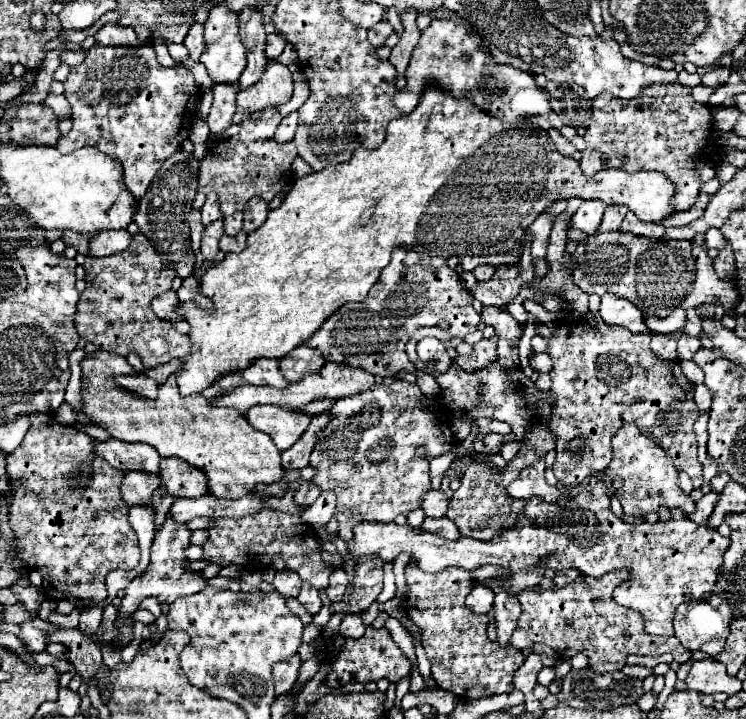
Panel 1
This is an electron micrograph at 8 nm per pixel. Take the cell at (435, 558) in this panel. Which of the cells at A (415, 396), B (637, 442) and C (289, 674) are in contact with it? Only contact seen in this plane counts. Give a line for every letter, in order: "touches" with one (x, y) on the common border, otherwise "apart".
A: touches (374, 522)
B: touches (681, 509)
C: apart

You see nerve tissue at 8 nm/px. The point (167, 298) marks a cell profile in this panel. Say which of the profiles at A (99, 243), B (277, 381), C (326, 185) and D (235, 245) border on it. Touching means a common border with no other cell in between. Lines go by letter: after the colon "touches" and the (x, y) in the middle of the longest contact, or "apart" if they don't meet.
A: apart
B: apart
C: touches (176, 312)
D: apart

